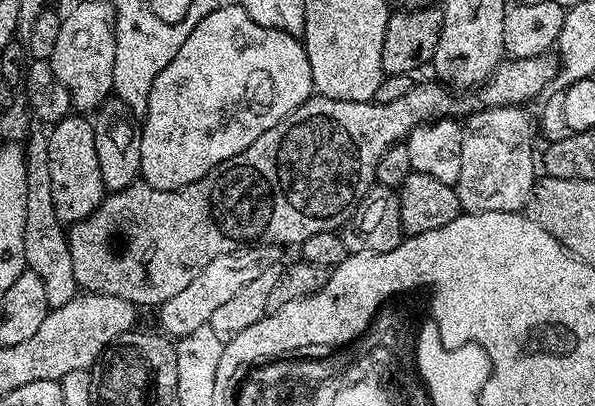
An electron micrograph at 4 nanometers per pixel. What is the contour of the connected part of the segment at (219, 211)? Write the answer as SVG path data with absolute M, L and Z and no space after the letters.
M437 82L432 83L414 83L413 88L407 90L407 94L403 94L403 98L395 98L395 102L387 102L386 104L375 104L368 100L343 102L335 98L314 94L309 97L307 102L303 102L298 108L291 110L291 114L287 114L287 118L275 122L275 126L271 126L271 130L259 134L259 138L255 138L255 142L251 142L251 146L247 146L247 150L235 154L235 158L223 161L218 168L211 169L206 176L199 178L199 182L191 182L191 186L183 186L179 190L155 190L150 184L138 182L118 192L108 193L92 214L72 225L67 232L69 253L71 254L71 270L75 272L75 282L78 289L95 296L118 296L131 301L135 306L142 306L141 304L160 306L167 303L171 298L175 298L175 294L187 290L187 285L199 275L199 270L203 270L203 266L207 266L207 262L211 262L223 254L231 254L239 248L250 246L282 246L281 244L300 246L304 240L311 238L311 234L337 232L341 225L347 223L353 211L357 209L357 203L369 193L370 188L374 187L377 178L375 166L378 165L379 158L391 145L404 141L413 129L430 120L461 118L474 111L475 105L473 105L472 98L469 97L472 95L462 95L465 97L460 100L457 97L460 95L454 94L448 87Z

